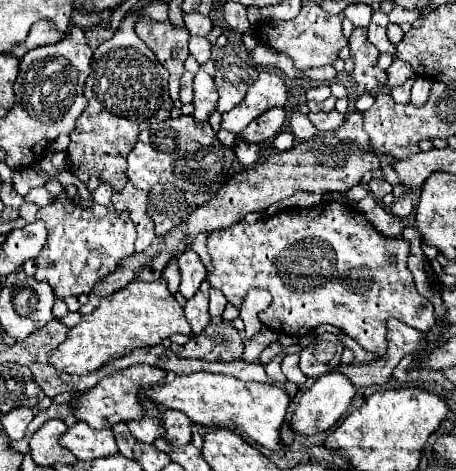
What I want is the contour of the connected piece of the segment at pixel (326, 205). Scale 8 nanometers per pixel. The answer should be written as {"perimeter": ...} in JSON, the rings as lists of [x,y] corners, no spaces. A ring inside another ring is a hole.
{"perimeter":[[[323,202],[315,208],[287,208],[273,216],[261,218],[255,224],[239,222],[227,230],[211,232],[207,238],[207,250],[213,262],[213,272],[209,272],[207,278],[209,284],[221,290],[227,302],[235,308],[241,308],[243,298],[251,288],[269,290],[273,302],[265,312],[259,314],[259,320],[267,328],[301,336],[319,324],[331,324],[355,338],[367,352],[383,356],[387,350],[387,318],[397,318],[421,332],[427,332],[435,326],[433,304],[417,294],[413,276],[409,274],[409,248],[411,246],[407,240],[391,240],[379,234],[357,208],[337,202]],[[389,254],[397,256],[395,264],[389,262]]]}

